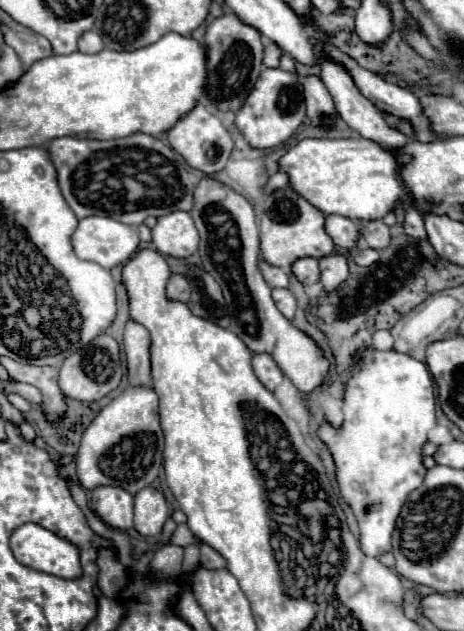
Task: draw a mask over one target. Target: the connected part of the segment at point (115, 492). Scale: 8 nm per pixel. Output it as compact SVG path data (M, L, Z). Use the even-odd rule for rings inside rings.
M98 486L92 490L90 508L116 530L132 528L132 494L118 486Z

